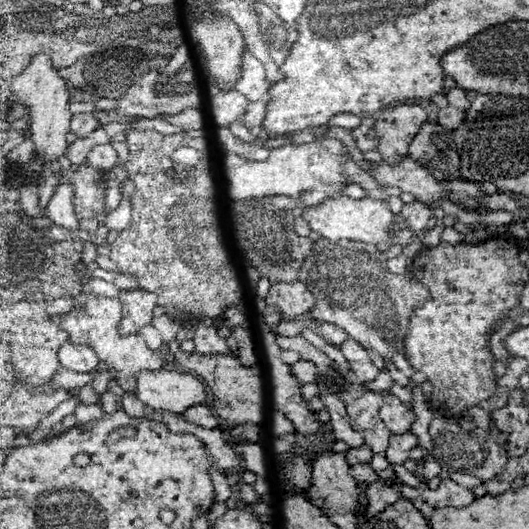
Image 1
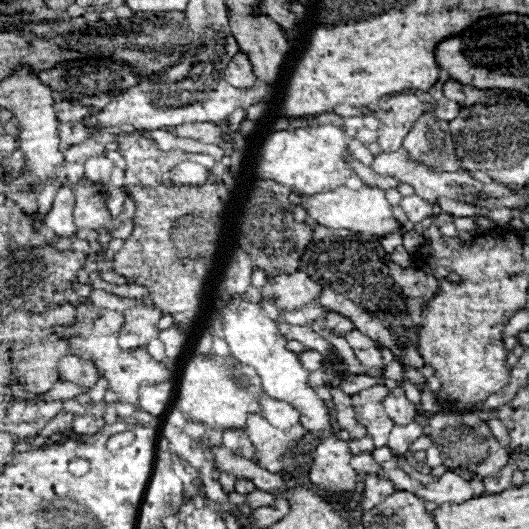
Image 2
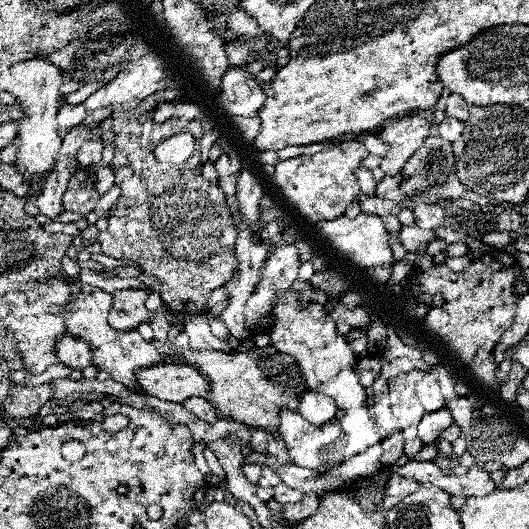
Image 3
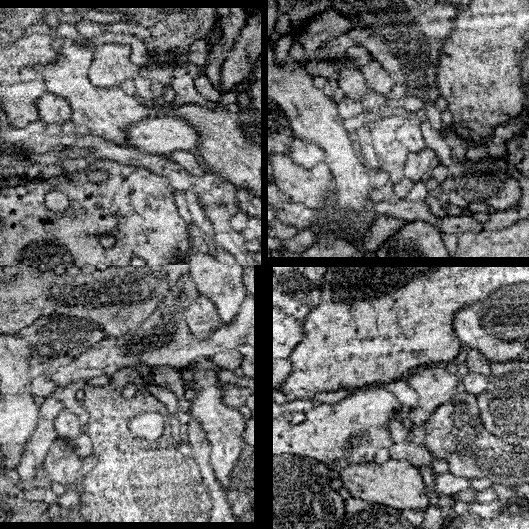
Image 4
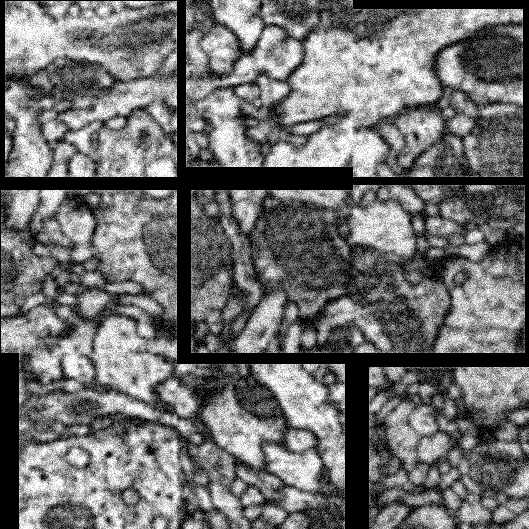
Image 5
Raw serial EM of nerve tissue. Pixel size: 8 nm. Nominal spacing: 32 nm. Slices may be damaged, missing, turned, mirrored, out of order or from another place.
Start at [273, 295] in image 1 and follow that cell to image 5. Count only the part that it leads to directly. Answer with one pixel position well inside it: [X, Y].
[340, 312]

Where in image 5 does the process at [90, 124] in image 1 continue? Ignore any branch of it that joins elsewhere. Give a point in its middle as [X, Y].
[54, 130]

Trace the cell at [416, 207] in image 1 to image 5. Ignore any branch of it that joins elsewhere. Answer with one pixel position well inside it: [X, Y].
[434, 226]

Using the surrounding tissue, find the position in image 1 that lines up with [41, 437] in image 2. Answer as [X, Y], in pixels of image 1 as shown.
[42, 428]

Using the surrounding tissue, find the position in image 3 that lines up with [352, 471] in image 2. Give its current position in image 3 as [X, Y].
[381, 468]

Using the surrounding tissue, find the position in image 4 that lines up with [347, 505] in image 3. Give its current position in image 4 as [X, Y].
[341, 241]

